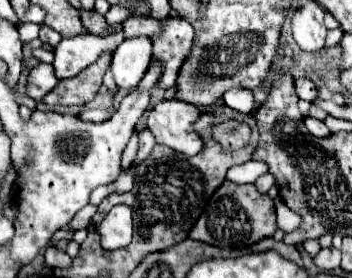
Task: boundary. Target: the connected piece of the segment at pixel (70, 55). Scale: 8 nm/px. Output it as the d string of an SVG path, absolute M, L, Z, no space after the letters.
M122 33L110 37L96 35L76 35L62 39L62 43L54 49L54 75L62 79L70 79L78 75L82 69L92 65L104 49L116 49L122 43Z

